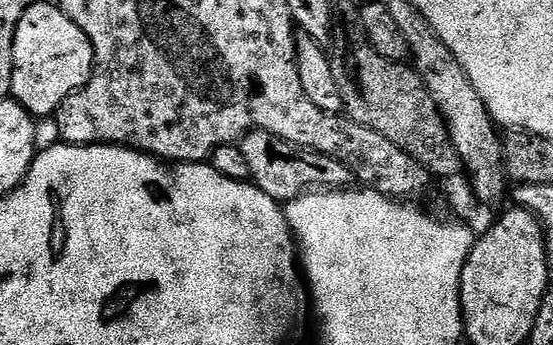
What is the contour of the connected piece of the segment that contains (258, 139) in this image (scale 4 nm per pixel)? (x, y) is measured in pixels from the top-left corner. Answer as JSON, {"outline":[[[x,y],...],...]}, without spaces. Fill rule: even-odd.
{"outline":[[[263,129],[250,130],[241,138],[240,144],[244,151],[244,159],[248,159],[250,181],[259,185],[279,203],[292,201],[311,187],[343,188],[342,176],[347,176],[348,170],[335,157],[318,153],[315,149],[303,149],[292,145]]]}

